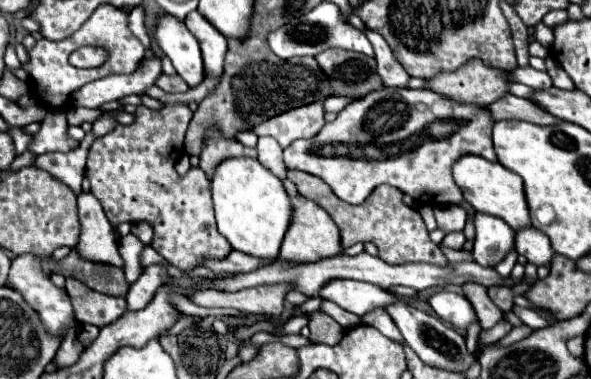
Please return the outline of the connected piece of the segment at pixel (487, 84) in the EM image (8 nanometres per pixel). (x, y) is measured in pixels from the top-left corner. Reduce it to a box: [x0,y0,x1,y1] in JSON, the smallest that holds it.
[424,60,508,106]

